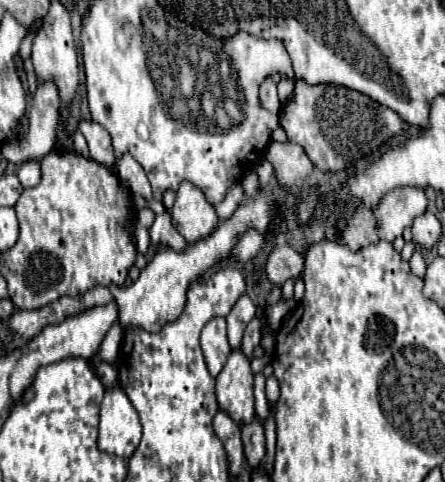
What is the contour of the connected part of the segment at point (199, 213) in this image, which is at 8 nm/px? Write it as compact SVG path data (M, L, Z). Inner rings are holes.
M189 181L179 185L171 217L175 229L187 239L187 243L205 239L219 223L215 207L207 201L205 193Z

